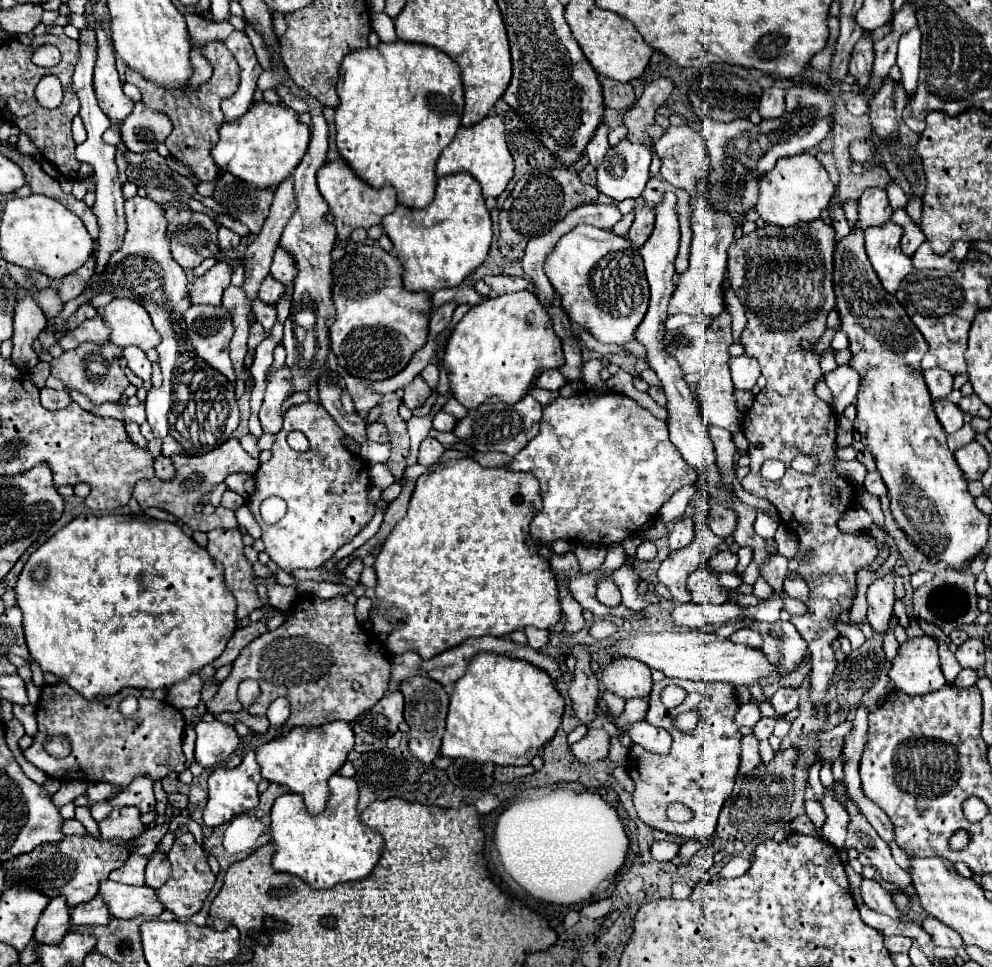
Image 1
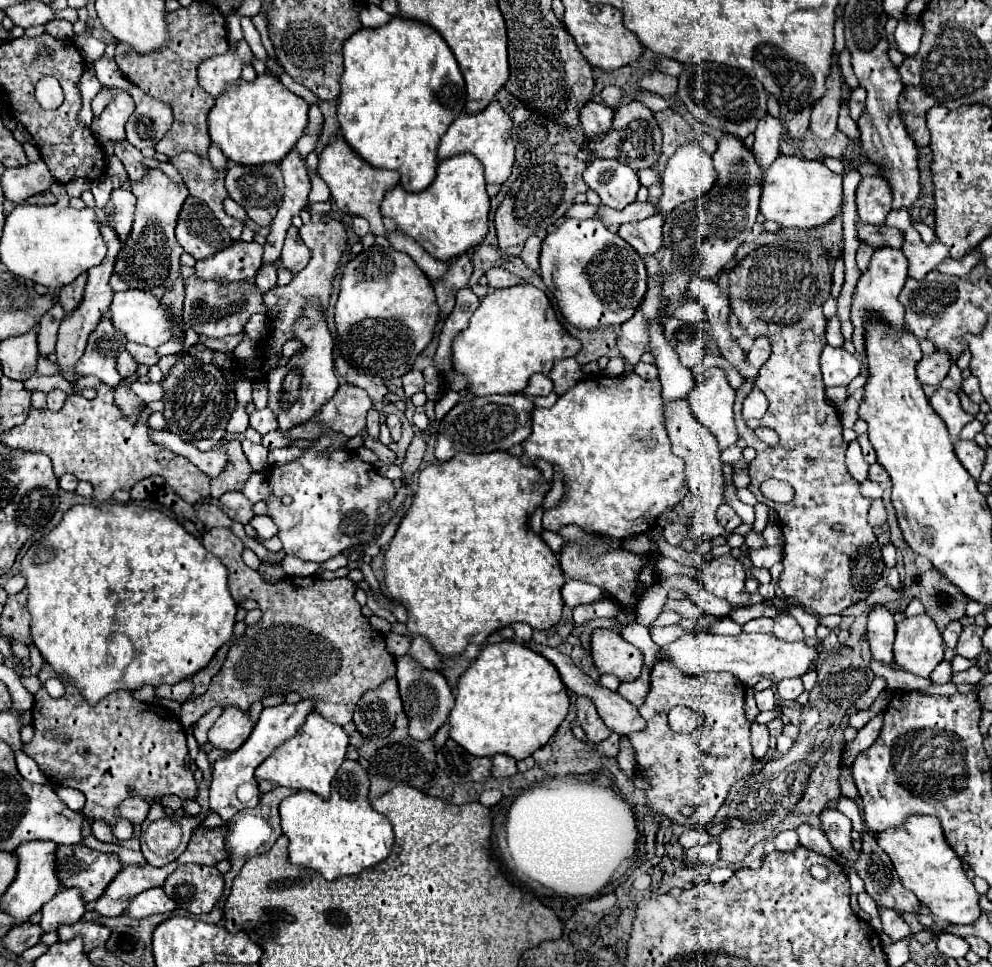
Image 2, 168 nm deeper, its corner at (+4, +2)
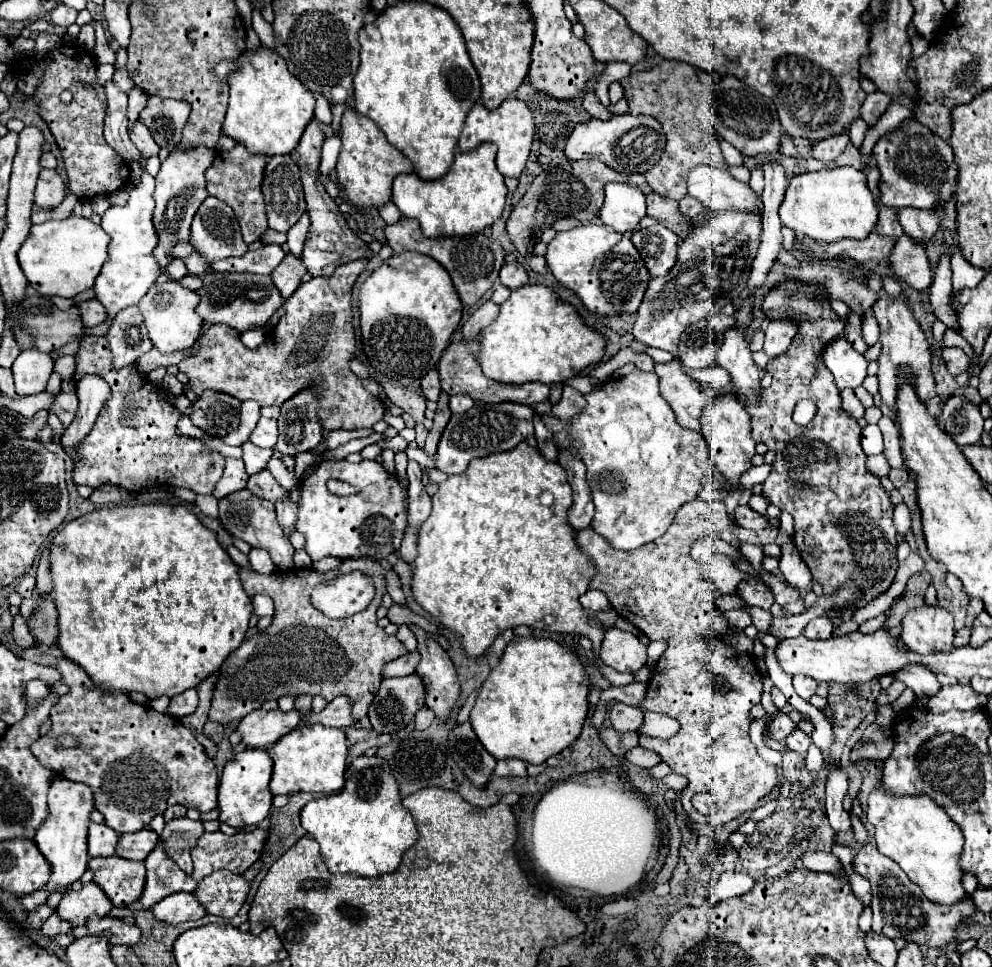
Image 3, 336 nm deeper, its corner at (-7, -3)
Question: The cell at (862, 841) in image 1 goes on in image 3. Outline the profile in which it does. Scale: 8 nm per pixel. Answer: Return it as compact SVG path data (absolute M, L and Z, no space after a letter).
M868 841L864 845L854 861L856 871L866 877L872 885L872 913L874 913L874 923L872 929L880 935L886 935L890 939L902 937L906 941L912 941L916 945L926 945L926 947L946 947L956 941L958 933L964 927L964 919L970 919L976 913L976 905L970 897L952 903L952 905L940 905L930 901L916 883L908 879L908 875L894 863L892 859L884 857L874 841Z

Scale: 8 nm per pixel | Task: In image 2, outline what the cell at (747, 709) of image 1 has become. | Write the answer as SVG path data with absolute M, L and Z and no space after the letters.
M769 688L769 690L763 690L763 692L757 692L757 708L763 712L763 710L771 710L775 706L775 692Z

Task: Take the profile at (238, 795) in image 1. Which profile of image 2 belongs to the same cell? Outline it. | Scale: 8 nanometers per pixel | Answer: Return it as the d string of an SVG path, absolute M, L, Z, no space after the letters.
M301 700L299 704L279 704L275 708L265 708L259 716L259 722L255 724L251 736L245 740L245 744L215 760L213 764L213 782L209 788L209 810L217 812L223 820L229 820L233 814L245 808L255 808L259 804L259 790L257 780L253 776L255 768L261 764L261 760L269 758L275 748L279 748L285 740L293 738L295 732L305 722L305 716L311 712L309 700Z

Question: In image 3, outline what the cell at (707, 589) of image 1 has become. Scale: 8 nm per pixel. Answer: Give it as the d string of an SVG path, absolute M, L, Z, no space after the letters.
M748 577L746 581L740 581L738 595L742 599L746 599L750 605L756 605L756 607L762 607L762 609L770 609L772 603L774 603L772 589L756 577Z

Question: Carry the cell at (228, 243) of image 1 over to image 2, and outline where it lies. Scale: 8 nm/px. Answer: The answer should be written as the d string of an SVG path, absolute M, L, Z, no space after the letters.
M181 152L179 156L175 156L169 162L183 174L189 194L195 198L201 198L201 202L205 202L209 208L213 208L215 218L229 232L229 236L233 240L239 240L243 222L227 216L223 210L223 200L227 198L227 192L223 186L225 172L217 172L207 158L201 158L191 152Z

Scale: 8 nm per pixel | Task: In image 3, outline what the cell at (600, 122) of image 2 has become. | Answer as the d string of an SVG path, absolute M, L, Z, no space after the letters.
M588 91L588 93L584 95L582 105L584 105L584 109L586 109L592 117L596 117L596 119L606 119L606 117L612 115L612 113L598 101L598 97L596 97L594 91Z

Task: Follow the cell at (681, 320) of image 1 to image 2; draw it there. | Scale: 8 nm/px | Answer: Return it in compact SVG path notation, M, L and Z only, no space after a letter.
M683 304L683 306L679 306L679 310L673 312L673 318L697 324L705 318L705 308L701 308L701 304Z

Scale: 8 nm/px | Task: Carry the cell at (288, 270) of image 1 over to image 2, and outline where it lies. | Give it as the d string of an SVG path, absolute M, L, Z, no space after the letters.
M291 226L287 230L287 238L285 238L285 246L283 246L283 252L281 252L281 266L287 268L289 272L299 272L301 268L305 268L305 264L309 262L309 248L301 242L299 234L297 234L297 228Z

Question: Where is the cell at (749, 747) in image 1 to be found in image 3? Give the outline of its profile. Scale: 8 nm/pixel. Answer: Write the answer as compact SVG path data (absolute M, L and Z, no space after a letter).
M778 713L778 717L770 723L770 733L772 733L772 737L774 739L778 739L778 741L782 741L782 739L786 739L794 729L796 729L796 723L788 717L788 715L784 715L784 713Z

